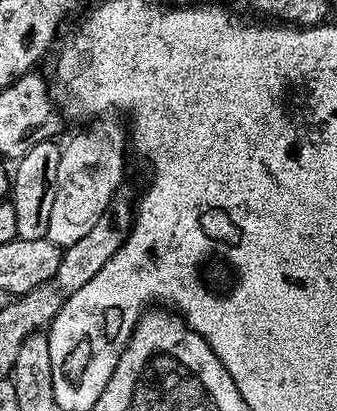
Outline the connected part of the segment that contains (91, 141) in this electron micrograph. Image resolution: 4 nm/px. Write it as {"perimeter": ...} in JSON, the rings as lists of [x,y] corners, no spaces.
{"perimeter":[[[102,116],[91,121],[94,123],[87,130],[80,131],[70,143],[62,146],[60,165],[56,168],[56,200],[52,200],[46,233],[46,239],[52,244],[65,248],[92,232],[92,224],[104,216],[114,193],[123,185],[128,130],[114,118],[117,117]]]}

